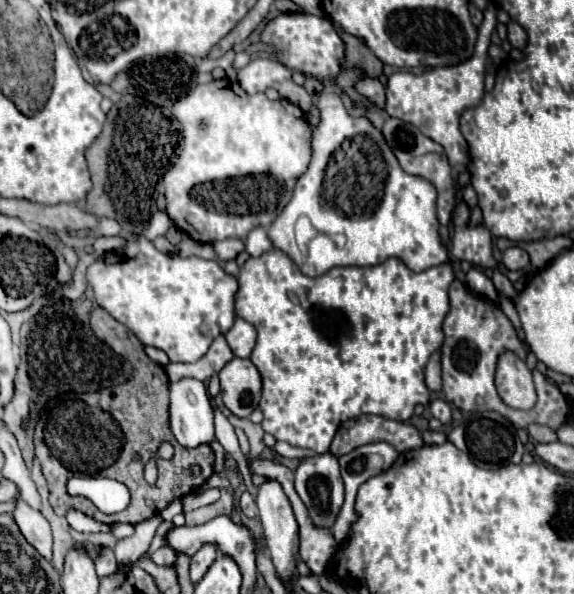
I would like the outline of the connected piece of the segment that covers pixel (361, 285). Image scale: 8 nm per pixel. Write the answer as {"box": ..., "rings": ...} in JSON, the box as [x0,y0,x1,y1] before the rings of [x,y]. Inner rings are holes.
{"box":[234,249,454,453],"rings":[[[270,249],[270,251],[262,253],[260,257],[250,257],[240,269],[238,293],[236,293],[234,305],[236,305],[238,317],[250,321],[258,333],[256,347],[250,355],[250,361],[256,365],[256,369],[260,371],[260,377],[262,377],[262,399],[260,399],[260,411],[264,413],[262,429],[266,433],[272,433],[276,439],[286,441],[294,447],[306,447],[306,449],[314,449],[316,453],[326,453],[338,425],[352,419],[352,417],[358,417],[364,413],[374,413],[374,415],[390,417],[394,421],[408,421],[414,413],[414,407],[418,403],[426,405],[430,399],[430,391],[424,385],[424,365],[430,359],[430,355],[440,349],[440,345],[444,341],[442,323],[444,323],[446,313],[450,311],[448,289],[450,289],[452,281],[454,281],[454,271],[448,263],[438,265],[438,267],[430,267],[422,273],[414,273],[414,271],[406,269],[402,265],[402,261],[390,257],[384,263],[374,265],[374,267],[334,267],[320,277],[308,277],[308,275],[302,275],[298,271],[296,263],[280,249]]]}

